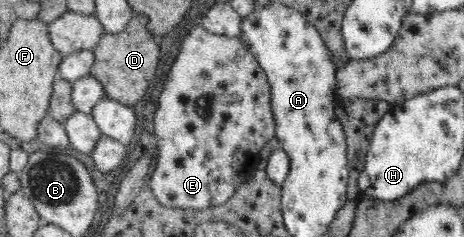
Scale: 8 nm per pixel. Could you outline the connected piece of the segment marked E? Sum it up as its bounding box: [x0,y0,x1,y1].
[148,24,275,210]

